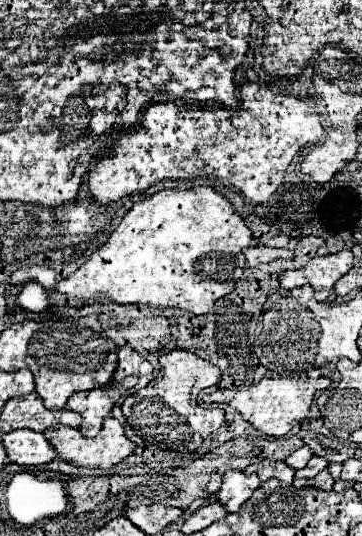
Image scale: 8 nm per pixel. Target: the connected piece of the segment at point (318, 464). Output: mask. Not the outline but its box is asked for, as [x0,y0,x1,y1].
[296,457,328,479]

